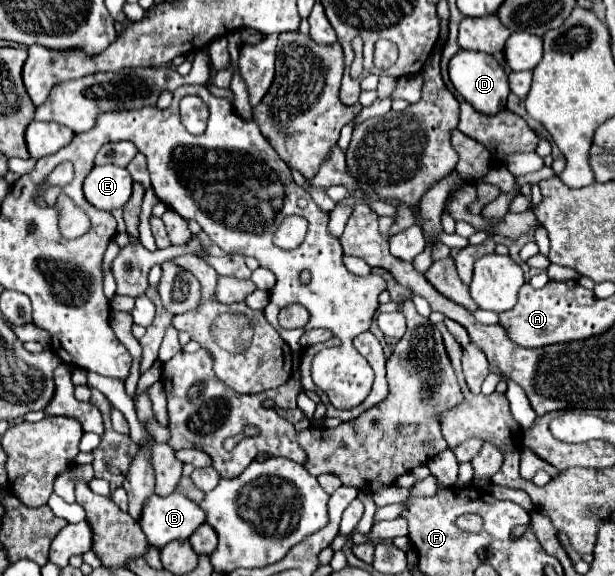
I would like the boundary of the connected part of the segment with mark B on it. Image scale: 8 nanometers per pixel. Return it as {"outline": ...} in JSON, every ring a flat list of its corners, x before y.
{"outline":[[182,494,150,496,140,518,146,540,164,548,172,540,188,540,206,520,206,512]]}

